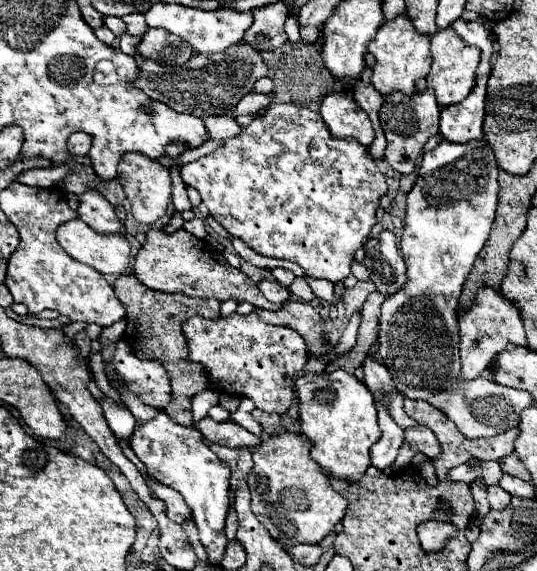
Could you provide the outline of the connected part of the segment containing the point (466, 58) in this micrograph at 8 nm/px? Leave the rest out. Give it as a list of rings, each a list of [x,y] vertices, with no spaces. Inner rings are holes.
[[[452,27],[436,31],[432,35],[432,69],[424,79],[418,81],[418,89],[426,89],[426,87],[434,89],[440,107],[460,103],[464,97],[468,97],[468,93],[474,87],[478,63],[480,63],[480,49],[464,43],[456,35],[456,31],[452,31]]]

